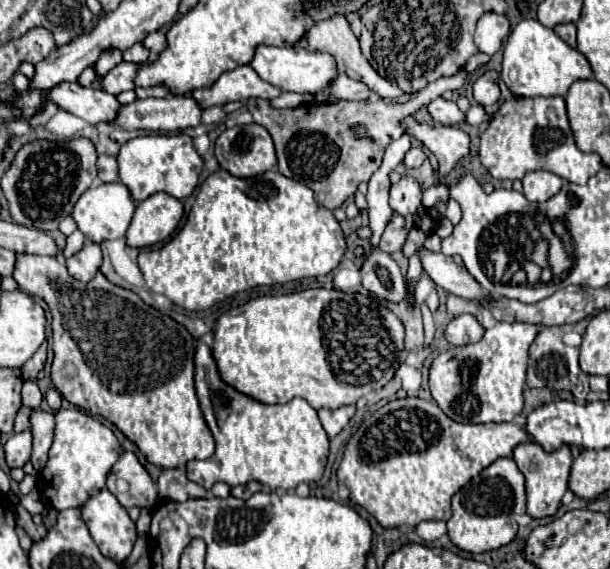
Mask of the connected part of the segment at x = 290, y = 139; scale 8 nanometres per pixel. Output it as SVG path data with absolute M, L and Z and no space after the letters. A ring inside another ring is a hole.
M249 99L247 109L251 111L253 121L257 125L265 127L269 131L269 135L273 137L273 143L277 149L279 171L285 177L295 179L295 181L307 185L309 189L313 189L317 203L331 211L341 207L347 197L355 195L359 183L363 183L363 181L367 183L371 179L371 175L381 167L381 159L383 159L387 145L403 135L403 129L399 127L401 117L409 115L409 105L387 105L387 103L381 103L379 99L339 101L339 103L305 103L295 109L273 109L273 107L269 107L267 99ZM355 127L365 127L367 133L357 137L353 131Z

